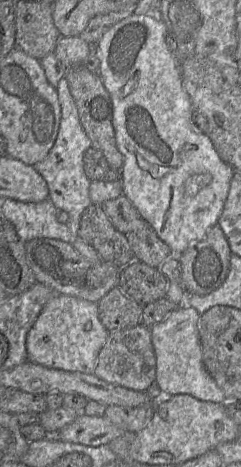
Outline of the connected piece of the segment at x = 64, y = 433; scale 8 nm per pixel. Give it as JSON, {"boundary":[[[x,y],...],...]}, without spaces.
{"boundary":[[[86,414],[79,415],[59,432],[62,441],[93,447],[109,444],[125,433],[105,417]]]}

